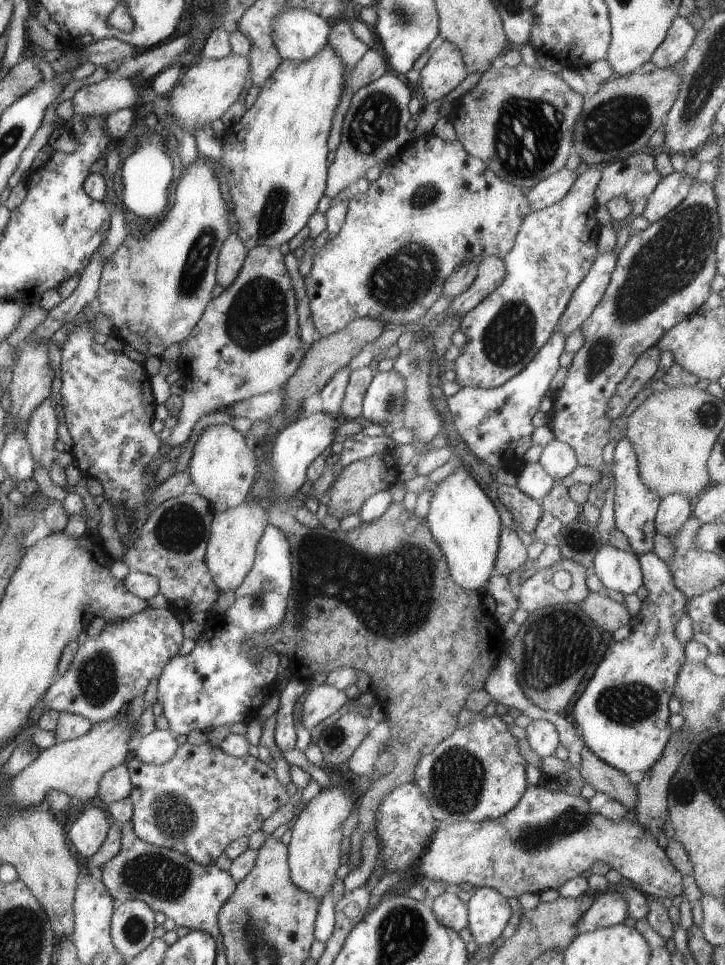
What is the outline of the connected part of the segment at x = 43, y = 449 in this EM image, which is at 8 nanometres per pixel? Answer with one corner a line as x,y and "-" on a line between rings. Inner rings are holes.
50,396
38,405
38,408
29,418
24,436
30,448
30,456
33,460
34,468
42,468
49,471
54,465
65,467
72,464
70,452
57,452
54,442
56,436
56,413
55,402
51,403

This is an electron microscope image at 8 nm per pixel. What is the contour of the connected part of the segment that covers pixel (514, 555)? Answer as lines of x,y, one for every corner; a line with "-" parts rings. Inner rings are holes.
501,527
499,547
493,566
493,575
509,575
513,570
521,568
528,557
523,542
514,530

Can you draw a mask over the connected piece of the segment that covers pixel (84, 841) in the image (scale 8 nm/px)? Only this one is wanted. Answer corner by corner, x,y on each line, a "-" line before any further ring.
85,806
71,819
67,838
83,858
91,857
105,839
110,818
99,806

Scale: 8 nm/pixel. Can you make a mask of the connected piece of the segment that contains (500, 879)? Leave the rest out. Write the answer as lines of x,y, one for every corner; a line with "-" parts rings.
538,785
527,786
515,807
497,819
477,823
460,821
447,827
440,826
428,845
428,851
420,858
418,882
425,885
431,881
441,881
450,889
456,889
460,883
470,884
472,888
490,887
504,898
516,897
528,902
544,890
557,890
596,861
605,862
621,877
639,886
644,896
655,896
661,901
682,895
681,874
667,859
663,848
657,846
656,838
635,822
632,816
613,821
591,811
587,800
580,796
549,791

